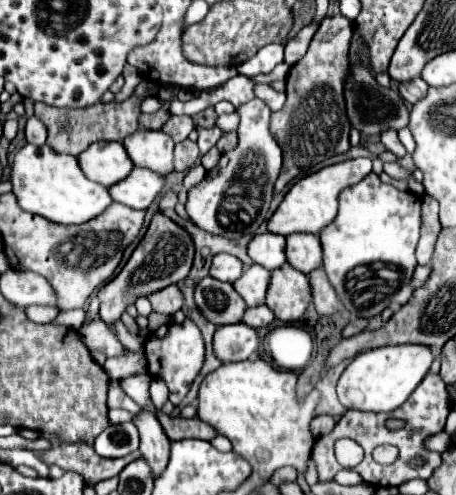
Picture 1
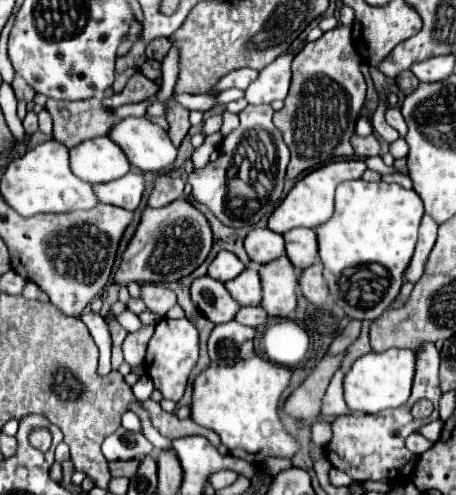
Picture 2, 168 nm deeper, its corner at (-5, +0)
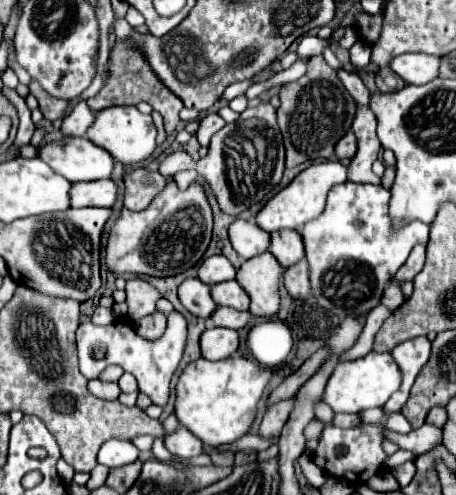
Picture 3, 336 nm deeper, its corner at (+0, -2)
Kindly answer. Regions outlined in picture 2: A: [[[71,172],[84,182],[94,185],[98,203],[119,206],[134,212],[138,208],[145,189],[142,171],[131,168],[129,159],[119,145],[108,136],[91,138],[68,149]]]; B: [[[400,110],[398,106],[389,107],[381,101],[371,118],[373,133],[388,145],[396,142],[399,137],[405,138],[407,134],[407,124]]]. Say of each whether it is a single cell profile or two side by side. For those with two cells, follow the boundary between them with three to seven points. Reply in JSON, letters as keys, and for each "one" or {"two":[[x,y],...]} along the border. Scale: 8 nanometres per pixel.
{"A":{"two":[[131,169],[111,181],[93,184]]},"B":{"two":[[387,106],[384,118],[400,136]]}}

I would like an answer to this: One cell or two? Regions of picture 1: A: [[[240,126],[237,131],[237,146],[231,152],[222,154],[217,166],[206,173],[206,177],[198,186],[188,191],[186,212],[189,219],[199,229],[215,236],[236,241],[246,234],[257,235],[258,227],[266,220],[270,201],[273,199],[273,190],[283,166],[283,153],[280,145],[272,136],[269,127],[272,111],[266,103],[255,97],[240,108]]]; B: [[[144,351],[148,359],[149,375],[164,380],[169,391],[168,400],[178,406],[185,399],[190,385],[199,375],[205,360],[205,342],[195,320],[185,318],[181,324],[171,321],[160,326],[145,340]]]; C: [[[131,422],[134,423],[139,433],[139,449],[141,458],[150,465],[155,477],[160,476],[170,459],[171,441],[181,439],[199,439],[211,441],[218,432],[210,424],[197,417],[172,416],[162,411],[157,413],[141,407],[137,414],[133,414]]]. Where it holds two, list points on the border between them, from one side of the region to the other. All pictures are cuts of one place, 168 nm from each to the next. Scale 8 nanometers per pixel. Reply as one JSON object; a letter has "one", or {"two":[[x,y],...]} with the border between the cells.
{"A":"one","B":"one","C":{"two":[[157,413],[156,416],[159,424],[170,441]]}}

